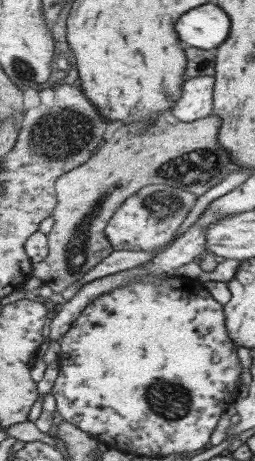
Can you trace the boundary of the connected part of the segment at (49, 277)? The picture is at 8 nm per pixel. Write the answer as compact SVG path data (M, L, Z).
M164 112L155 117L155 123L153 121L127 123L117 128L111 137L103 139L87 161L62 173L54 181L56 205L51 213L53 226L46 235L48 254L43 261L32 265L31 276L41 280L51 289L52 293L60 294L66 287L79 282L87 271L90 271L113 251L103 234L104 228L123 200L134 195L141 187L149 184L179 186L197 198L219 183L235 167L231 165L227 151L223 151L223 147L217 143L217 137L215 137L217 127L219 127L217 117L205 117L205 119L185 123L169 112Z

